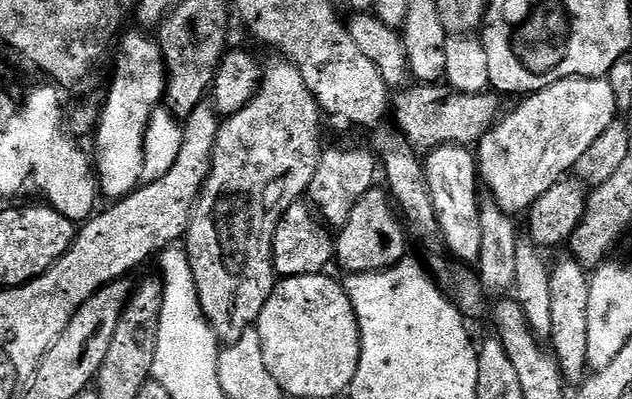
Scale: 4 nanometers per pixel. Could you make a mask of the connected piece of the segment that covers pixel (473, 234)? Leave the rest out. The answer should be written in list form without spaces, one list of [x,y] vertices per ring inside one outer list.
[[[445,143],[425,156],[426,176],[434,207],[438,211],[438,222],[444,228],[444,235],[450,238],[454,251],[465,264],[474,265],[482,256],[484,233],[480,225],[483,200],[478,199],[480,172],[475,152],[459,143]]]

